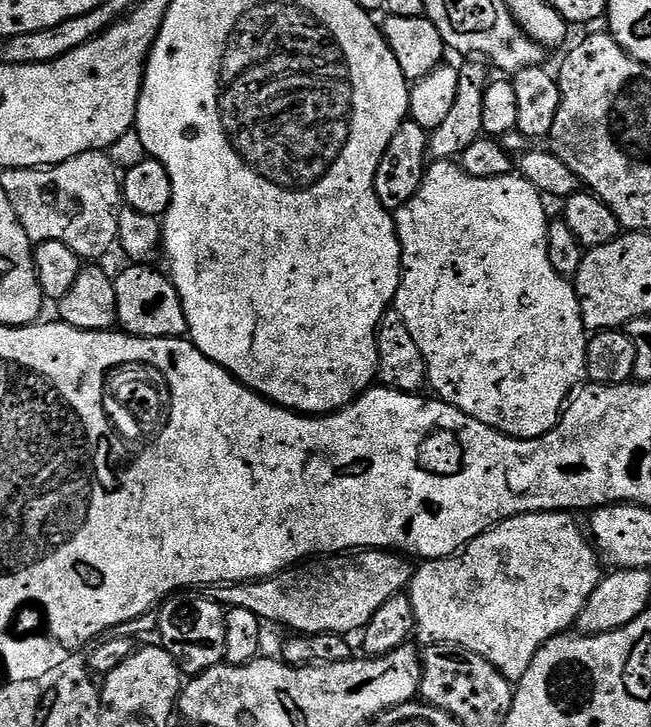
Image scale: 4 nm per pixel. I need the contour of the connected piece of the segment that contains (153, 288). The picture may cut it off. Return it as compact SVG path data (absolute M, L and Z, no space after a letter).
M128 266L120 273L115 273L116 297L118 298L118 324L123 331L130 336L145 336L146 338L184 338L188 336L188 323L186 322L186 310L180 301L178 290L167 275L164 276L152 266Z

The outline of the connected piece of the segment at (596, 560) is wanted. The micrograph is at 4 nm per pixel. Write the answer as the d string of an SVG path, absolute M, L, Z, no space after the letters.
M527 512L521 516L512 516L508 520L503 520L501 524L496 524L492 528L487 528L483 536L474 538L455 556L445 556L443 560L425 560L415 569L410 583L410 595L414 606L414 618L416 619L416 632L425 636L425 641L433 644L457 644L466 646L466 650L474 650L474 654L482 654L486 662L490 662L498 671L510 681L517 681L530 670L530 662L534 662L534 654L552 636L558 636L569 631L568 628L579 621L582 610L594 594L594 590L599 586L602 579L602 557L592 543L589 533L582 525L576 521L577 517L571 512Z

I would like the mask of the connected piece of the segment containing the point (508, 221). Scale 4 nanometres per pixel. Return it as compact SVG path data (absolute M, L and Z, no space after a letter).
M432 160L424 173L424 181L418 190L418 194L414 194L414 198L410 198L410 202L406 202L406 206L402 206L394 214L396 233L400 239L400 266L402 269L400 285L396 291L396 299L394 301L394 312L395 315L402 318L406 330L410 330L410 335L413 336L414 342L418 342L418 350L422 350L422 358L426 358L426 366L428 367L427 387L429 389L433 388L436 391L433 393L450 406L454 406L466 414L470 414L470 418L478 418L478 422L482 422L486 426L490 426L507 436L518 436L521 438L544 436L550 430L554 430L556 423L559 422L566 405L569 403L570 397L585 383L588 374L586 350L588 349L590 333L582 322L582 310L580 309L580 299L576 293L575 283L569 277L558 274L558 270L554 270L554 266L550 266L550 254L548 253L548 225L550 223L550 215L548 216L547 210L544 209L544 203L546 203L546 200L541 192L533 184L526 182L523 176L519 174L509 174L499 176L498 178L474 178L470 174L466 174L459 163L450 160Z

